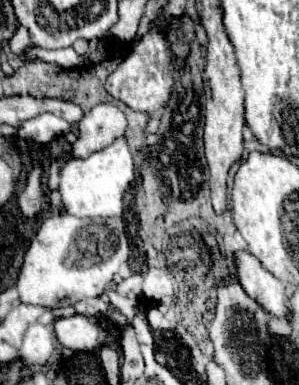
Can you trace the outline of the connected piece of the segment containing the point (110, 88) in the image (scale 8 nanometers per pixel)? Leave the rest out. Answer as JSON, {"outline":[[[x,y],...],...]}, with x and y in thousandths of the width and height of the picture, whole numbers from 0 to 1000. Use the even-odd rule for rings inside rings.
{"outline":[[[522,52],[508,78],[475,94],[475,104],[441,125],[441,135],[415,151],[415,161],[355,203],[348,229],[368,249],[408,260],[421,275],[468,291],[522,291],[535,275],[562,265],[562,239],[582,213],[575,192],[575,135],[562,125],[555,94],[535,83],[542,52]]]}

